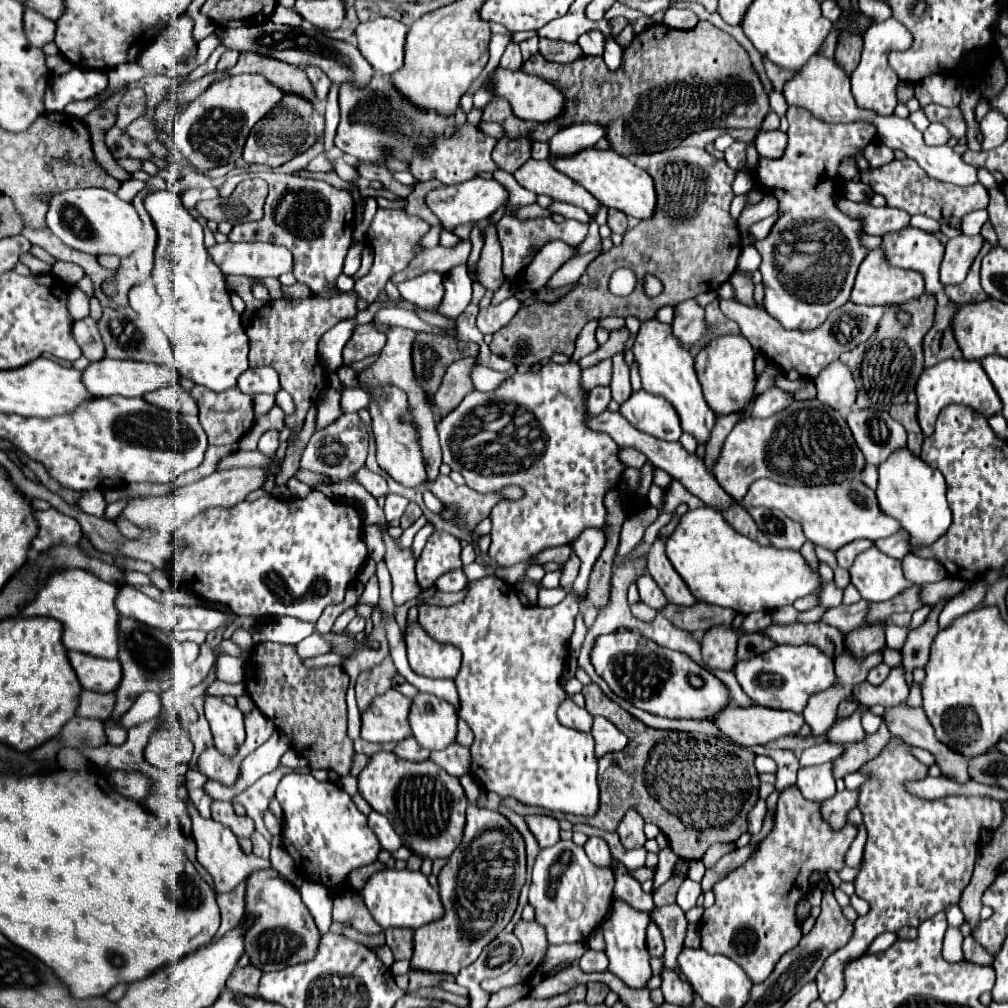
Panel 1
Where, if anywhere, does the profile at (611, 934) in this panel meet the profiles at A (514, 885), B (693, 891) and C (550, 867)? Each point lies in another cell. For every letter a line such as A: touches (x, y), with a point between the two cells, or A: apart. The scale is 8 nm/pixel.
A: apart
B: apart
C: touches (606, 912)

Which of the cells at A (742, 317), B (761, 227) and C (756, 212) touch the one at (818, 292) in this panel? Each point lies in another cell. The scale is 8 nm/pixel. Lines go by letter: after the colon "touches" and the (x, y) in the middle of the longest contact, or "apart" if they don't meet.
A: touches (801, 329)
B: touches (770, 228)
C: touches (774, 199)

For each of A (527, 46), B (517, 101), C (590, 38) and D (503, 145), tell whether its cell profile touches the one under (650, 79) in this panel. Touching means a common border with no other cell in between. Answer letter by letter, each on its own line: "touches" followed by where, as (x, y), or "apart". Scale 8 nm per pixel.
A: touches (530, 56)
B: touches (556, 87)
C: touches (593, 55)
D: touches (519, 135)

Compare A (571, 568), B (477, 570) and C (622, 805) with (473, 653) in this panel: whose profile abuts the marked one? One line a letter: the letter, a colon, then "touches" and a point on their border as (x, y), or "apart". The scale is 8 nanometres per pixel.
A: touches (578, 570)
B: touches (482, 578)
C: touches (599, 798)

